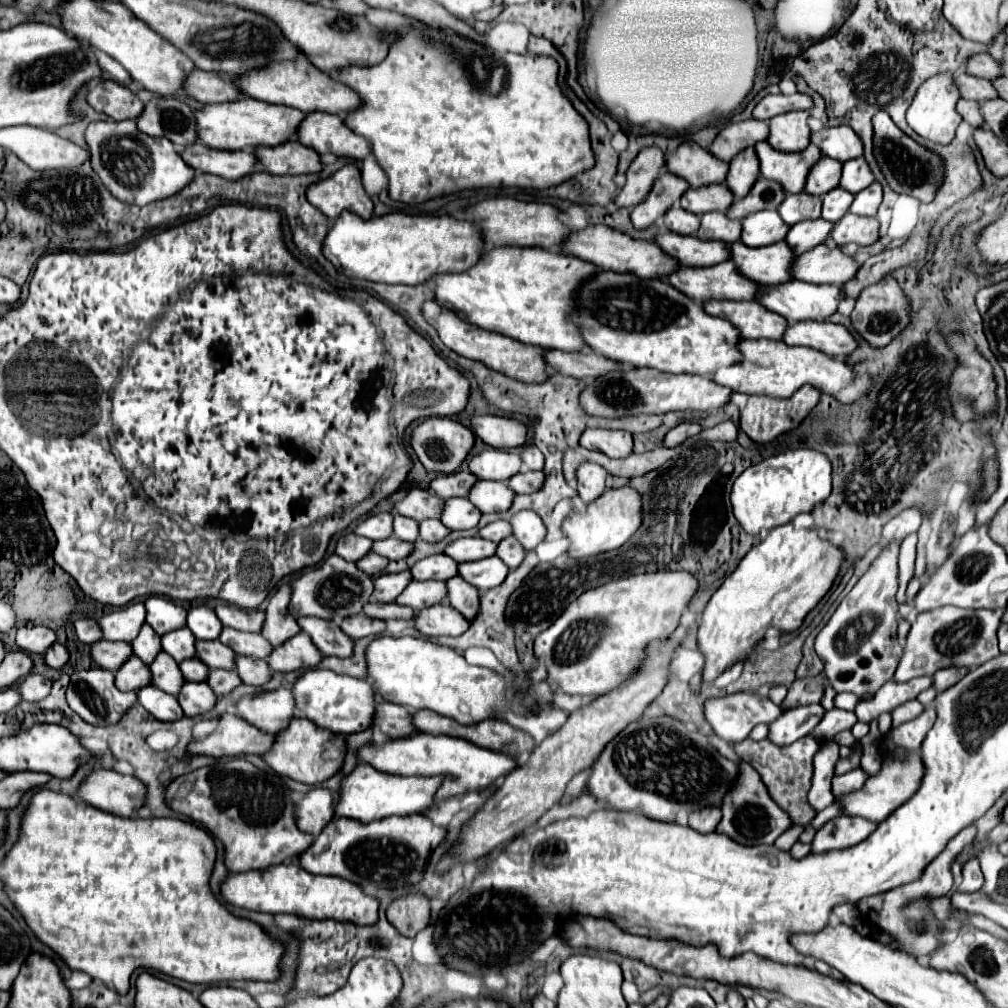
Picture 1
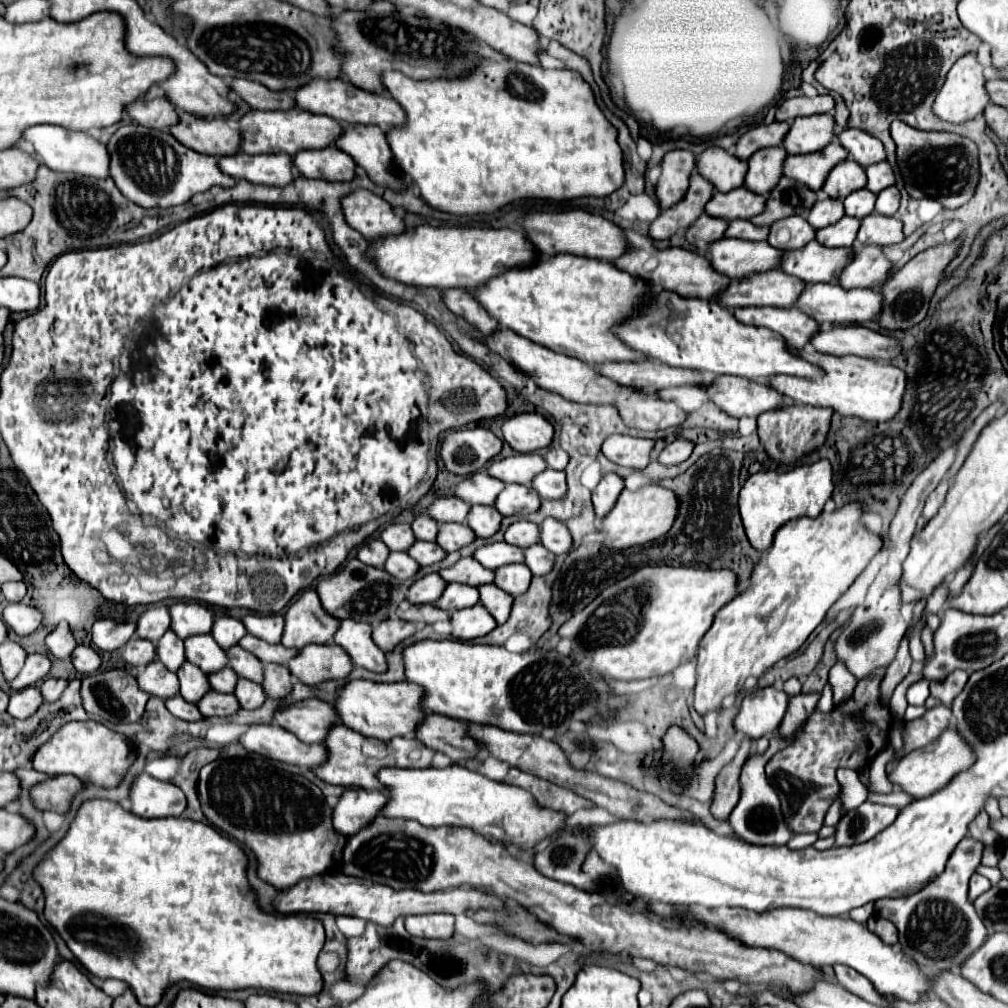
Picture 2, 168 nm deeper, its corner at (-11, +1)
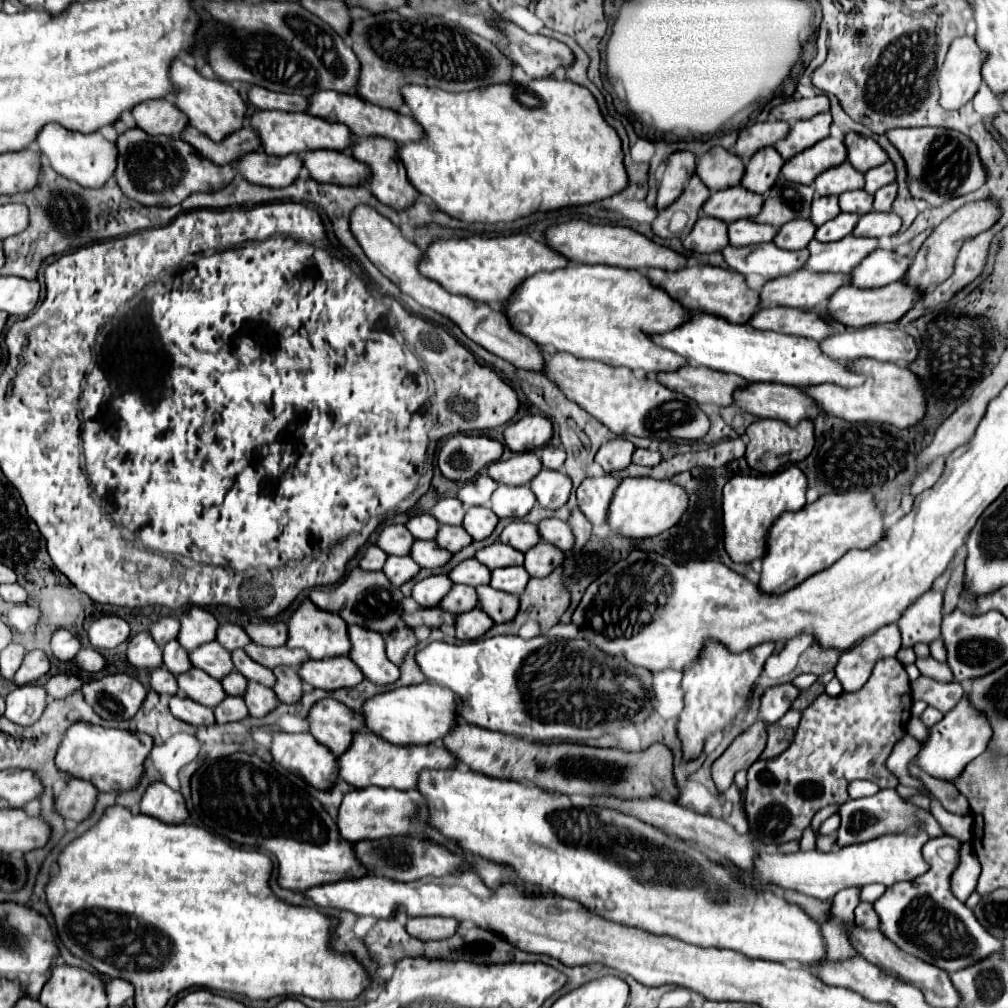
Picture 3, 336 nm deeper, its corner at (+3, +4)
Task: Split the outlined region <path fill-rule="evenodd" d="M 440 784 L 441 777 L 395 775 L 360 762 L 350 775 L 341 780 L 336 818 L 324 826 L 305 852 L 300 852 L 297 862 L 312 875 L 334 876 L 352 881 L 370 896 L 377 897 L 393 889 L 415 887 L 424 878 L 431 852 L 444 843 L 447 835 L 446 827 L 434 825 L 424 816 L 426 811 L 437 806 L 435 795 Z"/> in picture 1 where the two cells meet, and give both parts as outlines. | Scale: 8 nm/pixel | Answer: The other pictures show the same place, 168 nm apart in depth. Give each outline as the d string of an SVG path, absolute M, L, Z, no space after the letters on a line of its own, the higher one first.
M360 762L350 775L343 778L340 784L335 816L357 819L368 823L391 816L410 816L425 814L437 806L436 792L441 784L441 777L401 776L378 771L372 765Z
M424 814L410 816L391 816L368 823L348 817L334 818L326 824L315 842L297 856L297 862L312 875L334 876L352 881L362 888L366 895L379 896L393 889L415 887L424 878L425 868L431 852L438 849L445 841L447 828L434 825Z

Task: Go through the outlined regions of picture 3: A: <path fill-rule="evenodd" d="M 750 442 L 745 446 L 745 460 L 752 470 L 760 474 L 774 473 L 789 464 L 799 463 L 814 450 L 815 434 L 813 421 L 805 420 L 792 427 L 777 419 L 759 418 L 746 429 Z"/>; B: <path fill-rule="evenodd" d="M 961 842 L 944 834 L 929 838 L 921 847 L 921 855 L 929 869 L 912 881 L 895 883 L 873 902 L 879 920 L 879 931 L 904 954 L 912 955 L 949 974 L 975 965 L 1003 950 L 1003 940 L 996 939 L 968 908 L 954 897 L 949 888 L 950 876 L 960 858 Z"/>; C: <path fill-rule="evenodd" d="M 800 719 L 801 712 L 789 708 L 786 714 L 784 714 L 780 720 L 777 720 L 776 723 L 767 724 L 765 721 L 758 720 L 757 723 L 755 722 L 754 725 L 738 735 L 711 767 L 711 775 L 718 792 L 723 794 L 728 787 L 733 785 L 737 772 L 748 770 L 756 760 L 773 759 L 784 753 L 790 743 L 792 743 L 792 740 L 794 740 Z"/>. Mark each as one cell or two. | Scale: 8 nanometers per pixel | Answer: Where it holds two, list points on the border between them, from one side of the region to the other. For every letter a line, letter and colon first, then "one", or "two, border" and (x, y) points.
A: one
B: one
C: two, border (769, 724), (766, 728), (765, 746), (759, 758)

